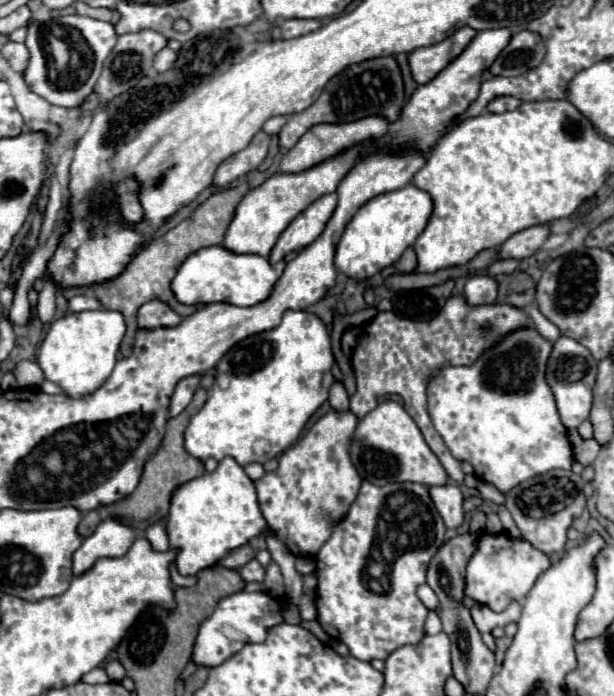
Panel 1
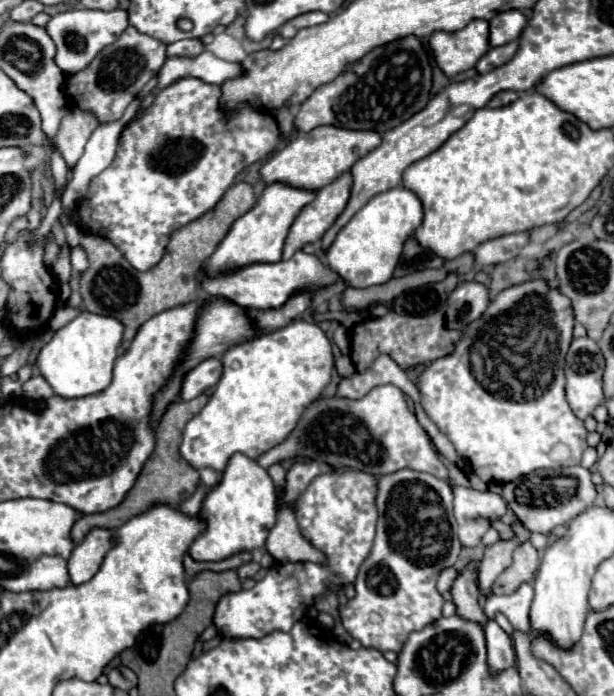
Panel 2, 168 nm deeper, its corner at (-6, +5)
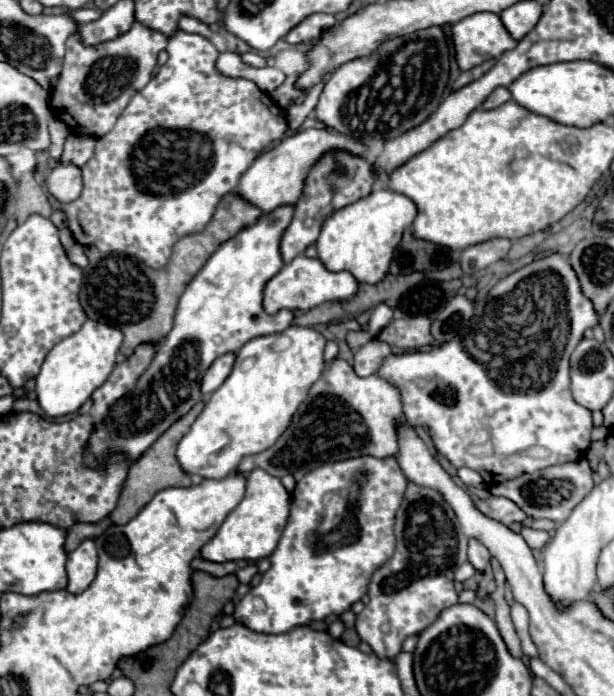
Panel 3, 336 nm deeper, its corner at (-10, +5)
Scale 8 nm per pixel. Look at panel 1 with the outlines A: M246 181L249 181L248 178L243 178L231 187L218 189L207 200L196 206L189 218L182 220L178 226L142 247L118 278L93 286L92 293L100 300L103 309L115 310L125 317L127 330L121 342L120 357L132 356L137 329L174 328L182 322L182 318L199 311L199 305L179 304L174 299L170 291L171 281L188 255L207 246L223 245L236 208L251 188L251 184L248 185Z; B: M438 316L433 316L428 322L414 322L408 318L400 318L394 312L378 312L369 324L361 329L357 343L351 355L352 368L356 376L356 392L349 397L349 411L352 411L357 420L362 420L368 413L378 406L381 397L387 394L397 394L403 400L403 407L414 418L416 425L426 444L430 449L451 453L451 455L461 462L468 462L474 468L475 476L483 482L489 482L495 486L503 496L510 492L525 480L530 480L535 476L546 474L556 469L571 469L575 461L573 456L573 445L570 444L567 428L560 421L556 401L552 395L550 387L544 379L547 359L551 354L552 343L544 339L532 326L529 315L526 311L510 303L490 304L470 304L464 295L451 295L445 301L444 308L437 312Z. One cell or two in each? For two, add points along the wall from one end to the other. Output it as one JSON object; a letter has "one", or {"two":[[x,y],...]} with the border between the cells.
{"A":{"two":[[182,317],[165,301],[154,298],[147,301],[137,311],[137,328]]},"B":{"two":[[531,326],[508,333],[472,365],[445,366],[427,384],[426,409],[446,449]]}}

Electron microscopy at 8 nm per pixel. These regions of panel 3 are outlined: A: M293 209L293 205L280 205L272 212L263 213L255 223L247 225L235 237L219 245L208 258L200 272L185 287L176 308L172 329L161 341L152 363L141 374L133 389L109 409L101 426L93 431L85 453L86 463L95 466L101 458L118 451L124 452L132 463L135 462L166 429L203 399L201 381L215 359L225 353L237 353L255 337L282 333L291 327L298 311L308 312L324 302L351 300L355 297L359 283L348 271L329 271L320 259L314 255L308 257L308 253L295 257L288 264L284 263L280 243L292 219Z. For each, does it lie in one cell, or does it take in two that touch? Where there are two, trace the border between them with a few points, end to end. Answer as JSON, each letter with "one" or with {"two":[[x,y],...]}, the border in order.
{"A":{"two":[[285,264],[264,285],[262,307],[270,314],[281,310],[295,313]]}}

